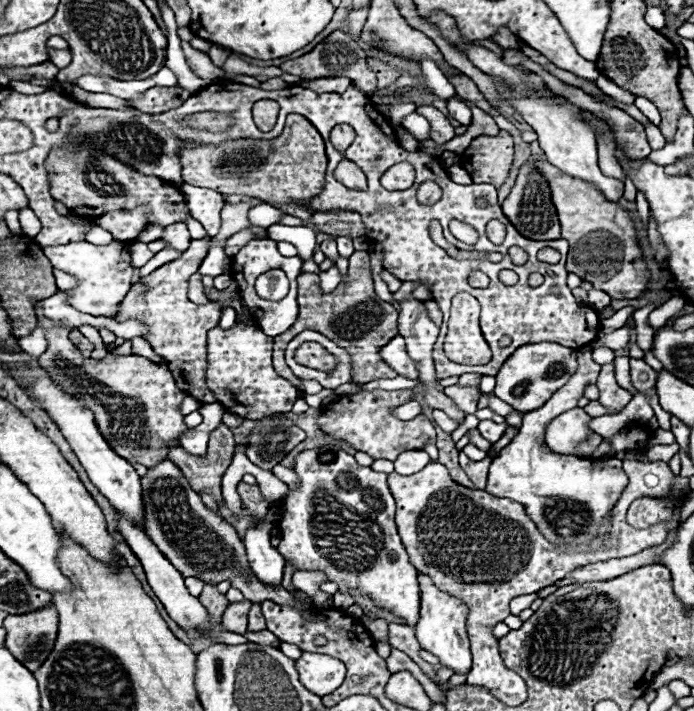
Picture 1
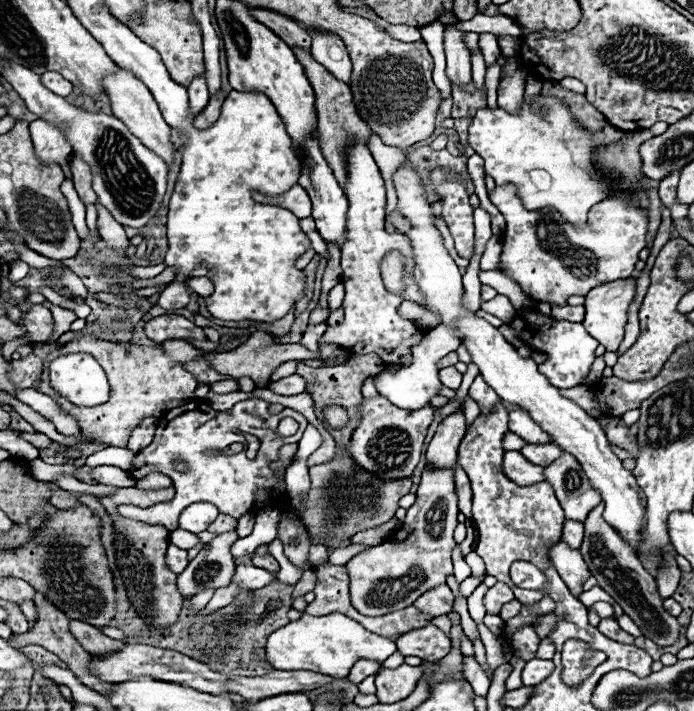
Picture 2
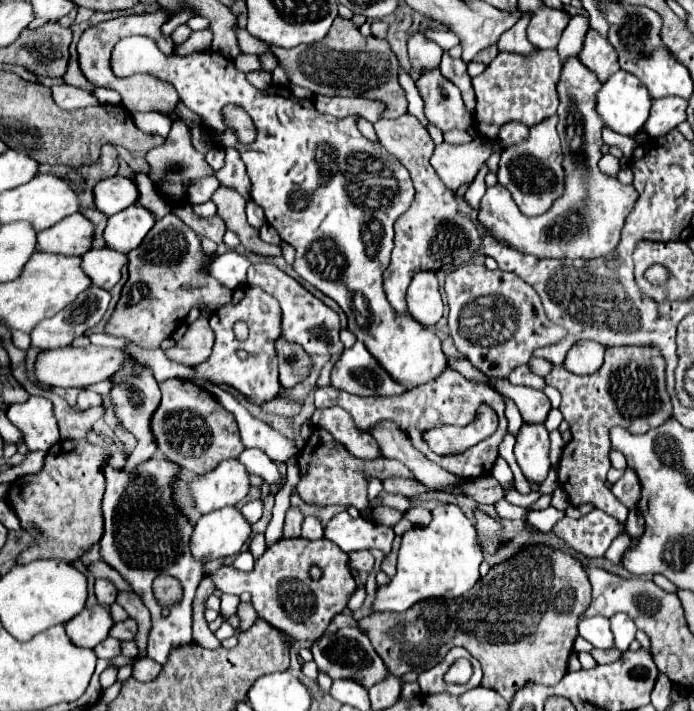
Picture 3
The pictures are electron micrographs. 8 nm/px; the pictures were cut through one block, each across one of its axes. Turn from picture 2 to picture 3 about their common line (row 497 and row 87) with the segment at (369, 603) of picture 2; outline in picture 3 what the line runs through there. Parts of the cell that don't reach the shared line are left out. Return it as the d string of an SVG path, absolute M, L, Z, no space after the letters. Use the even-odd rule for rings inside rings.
M440 70L424 72L416 80L416 88L424 100L424 114L430 124L448 130L468 130L472 126L472 114L466 112L466 106L460 98L460 90L446 80Z

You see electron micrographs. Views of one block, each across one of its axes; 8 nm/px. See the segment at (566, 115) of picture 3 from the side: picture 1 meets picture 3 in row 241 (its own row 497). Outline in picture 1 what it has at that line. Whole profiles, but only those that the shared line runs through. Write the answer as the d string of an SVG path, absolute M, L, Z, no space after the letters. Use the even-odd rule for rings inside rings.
M590 350L578 352L578 370L572 374L568 384L552 394L552 398L538 410L522 416L522 426L516 438L504 446L490 464L486 492L498 498L510 498L520 502L526 514L534 520L544 538L552 544L590 544L598 538L598 530L606 516L614 508L616 500L628 486L628 476L622 470L622 460L590 460L578 456L554 454L544 444L548 420L560 412L576 408L578 398L584 396L588 384L596 384L600 366L592 360Z

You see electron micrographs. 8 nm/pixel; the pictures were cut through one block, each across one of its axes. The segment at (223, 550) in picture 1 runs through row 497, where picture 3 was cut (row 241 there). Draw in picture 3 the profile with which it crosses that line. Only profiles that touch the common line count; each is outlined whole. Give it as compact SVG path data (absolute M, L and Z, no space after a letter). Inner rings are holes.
M166 214L146 234L142 244L128 254L130 278L122 288L120 300L106 322L106 334L122 336L144 350L160 348L164 338L170 338L180 328L192 306L206 304L210 312L228 304L232 292L220 286L210 274L200 272L206 264L198 236L176 216Z

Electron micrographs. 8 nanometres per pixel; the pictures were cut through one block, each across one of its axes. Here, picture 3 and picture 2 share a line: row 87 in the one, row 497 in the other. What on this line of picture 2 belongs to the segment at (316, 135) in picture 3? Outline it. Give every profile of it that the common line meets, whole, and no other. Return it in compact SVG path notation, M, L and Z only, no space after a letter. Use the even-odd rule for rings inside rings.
M258 398L242 400L242 402L234 404L234 408L228 412L216 412L212 408L200 412L197 403L194 400L189 401L184 406L166 412L160 418L158 428L156 428L156 432L158 432L156 440L148 448L140 450L134 456L134 462L130 466L132 478L146 476L148 472L168 474L172 480L176 480L176 496L170 502L160 502L150 508L134 508L130 504L120 504L118 512L122 516L132 516L134 520L164 524L168 530L174 530L178 526L178 516L184 508L188 508L188 504L194 504L200 500L214 504L220 514L228 514L234 518L240 518L248 512L256 512L254 510L254 492L262 486L268 488L270 492L274 492L274 488L276 488L276 478L274 478L274 472L268 468L268 462L278 458L278 450L280 450L282 442L298 442L302 438L302 432L306 426L308 426L306 418L288 408L276 416L268 414L268 402L258 400ZM282 418L294 418L300 424L298 434L280 438L278 422ZM244 432L258 436L262 442L260 452L254 460L248 460L244 456L244 452L238 452L234 456L206 456L204 454L210 448L226 448L232 442L244 442ZM180 460L186 464L186 468L188 468L186 472L178 472L174 468L174 464Z

